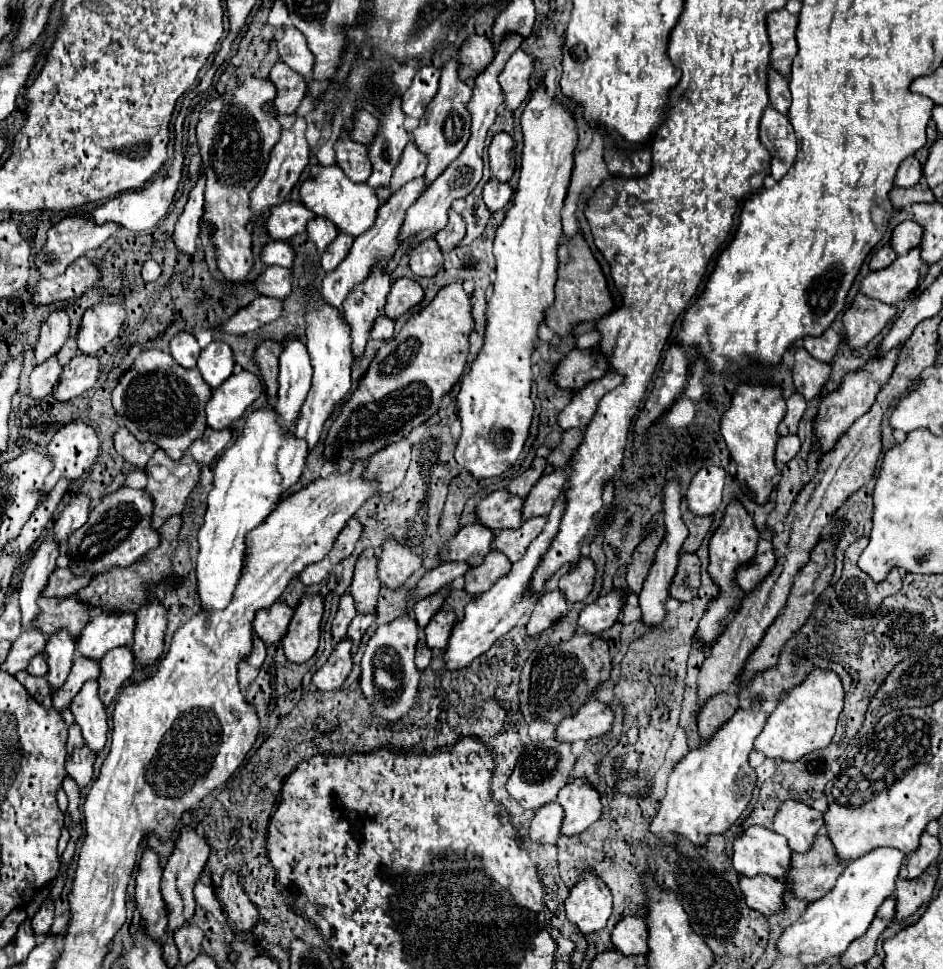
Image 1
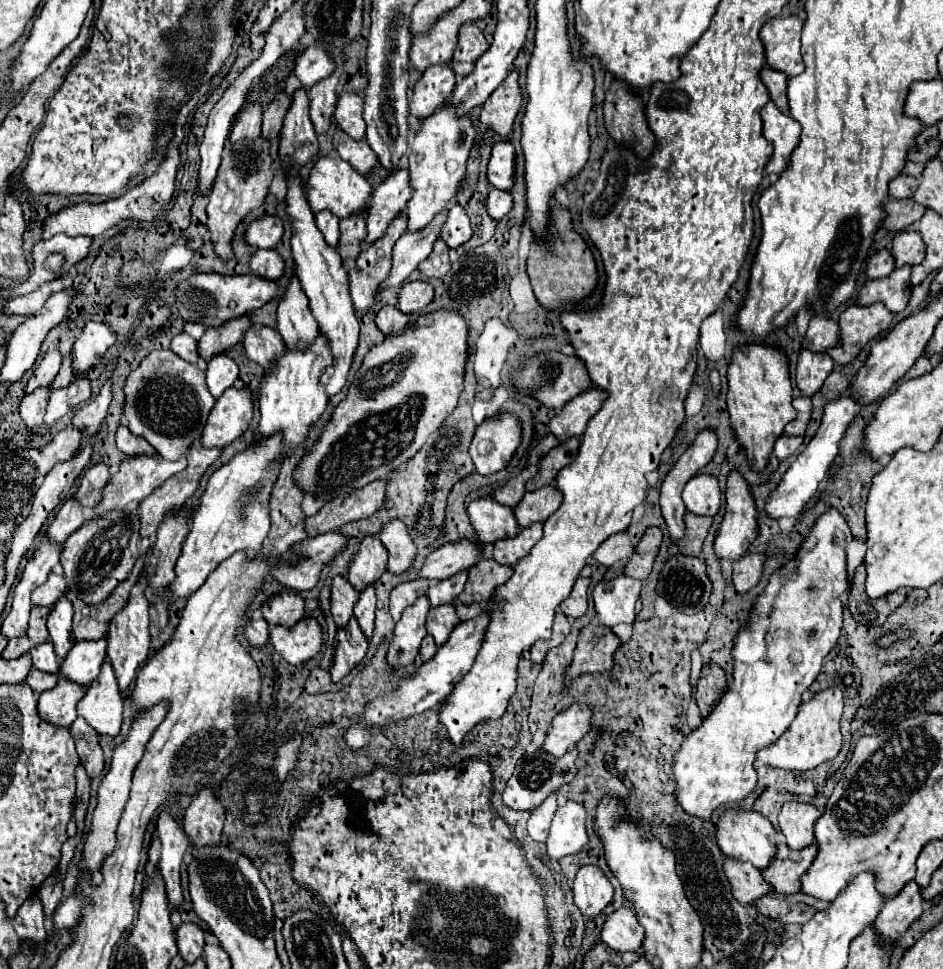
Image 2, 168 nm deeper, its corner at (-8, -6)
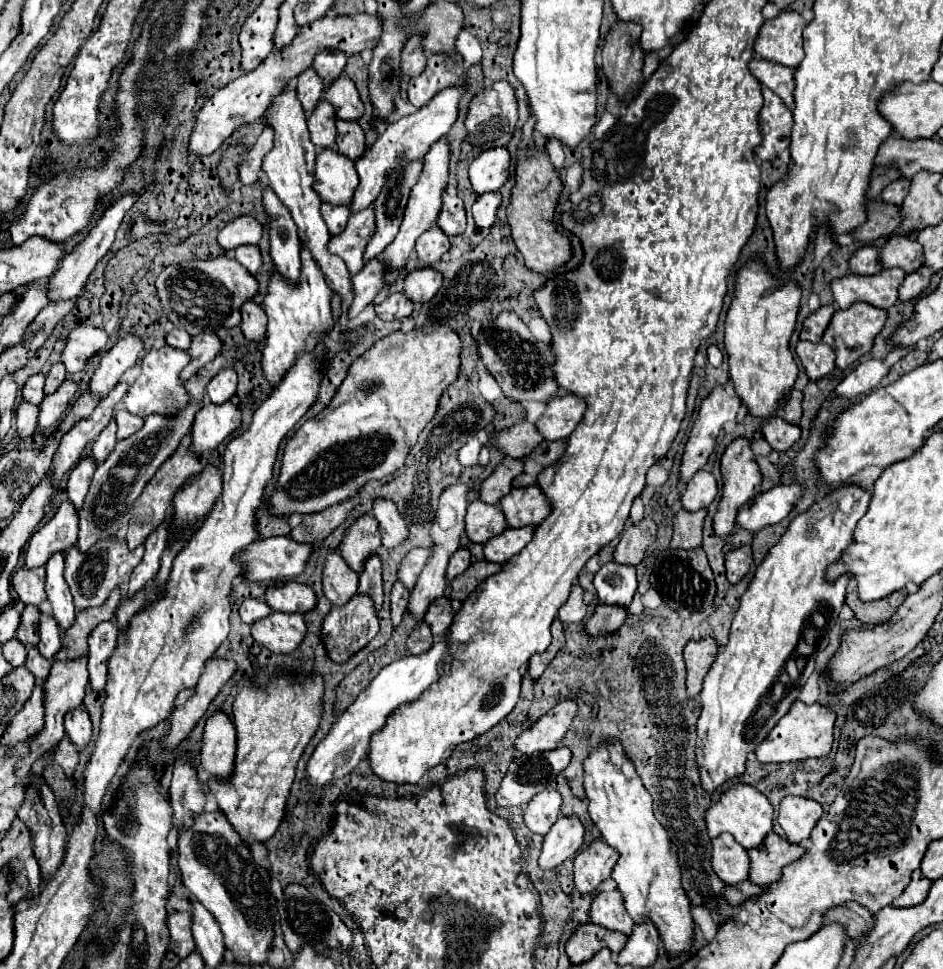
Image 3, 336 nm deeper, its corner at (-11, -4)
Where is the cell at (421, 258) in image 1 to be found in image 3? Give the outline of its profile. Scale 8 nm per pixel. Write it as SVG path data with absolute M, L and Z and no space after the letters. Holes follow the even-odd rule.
M433 228L429 232L425 232L419 240L417 240L417 256L419 260L425 264L425 266L433 266L437 264L443 254L447 254L451 248L451 242L449 238L441 232L441 228Z

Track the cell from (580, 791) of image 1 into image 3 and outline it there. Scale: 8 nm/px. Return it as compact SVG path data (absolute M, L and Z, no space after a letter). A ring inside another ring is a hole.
M559 816L549 834L545 836L543 850L539 856L539 866L543 870L557 868L563 860L577 854L583 844L585 828L577 816Z

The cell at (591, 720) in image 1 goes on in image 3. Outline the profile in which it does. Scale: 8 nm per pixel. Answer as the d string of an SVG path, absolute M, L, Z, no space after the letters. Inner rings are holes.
M563 700L555 708L551 708L541 720L537 720L529 730L525 730L517 742L515 748L523 754L533 752L547 752L559 746L559 742L569 732L569 726L573 718L577 716L577 702L575 700Z

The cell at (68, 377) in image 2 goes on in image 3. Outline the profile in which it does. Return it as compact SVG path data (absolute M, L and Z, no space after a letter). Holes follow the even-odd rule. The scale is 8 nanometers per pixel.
M57 362L51 370L49 370L49 374L47 374L47 382L45 382L45 392L47 394L53 394L59 386L61 386L61 382L65 380L65 366L61 364L61 362Z

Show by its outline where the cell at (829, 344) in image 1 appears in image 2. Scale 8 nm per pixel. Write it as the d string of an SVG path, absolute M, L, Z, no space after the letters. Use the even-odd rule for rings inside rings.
M812 316L802 348L812 352L826 352L838 342L838 324L826 316Z

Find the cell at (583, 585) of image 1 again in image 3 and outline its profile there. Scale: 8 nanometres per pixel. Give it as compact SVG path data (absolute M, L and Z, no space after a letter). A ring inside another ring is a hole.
M575 584L573 590L571 590L571 596L569 596L567 602L561 606L557 618L567 626L567 624L571 624L571 622L583 620L585 616L587 616L587 604L585 604L585 600L583 600L583 588L581 588L579 584Z

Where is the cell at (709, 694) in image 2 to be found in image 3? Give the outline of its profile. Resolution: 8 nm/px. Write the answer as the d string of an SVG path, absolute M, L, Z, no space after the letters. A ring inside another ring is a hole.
M691 640L685 646L685 664L687 664L687 696L695 698L701 692L705 674L709 672L713 660L717 658L719 646L715 640Z

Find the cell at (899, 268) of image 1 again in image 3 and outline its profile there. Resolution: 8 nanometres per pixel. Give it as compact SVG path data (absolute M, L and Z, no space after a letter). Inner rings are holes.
M889 268L873 276L849 274L831 282L839 308L849 308L853 302L869 302L877 308L891 308L899 300L899 286L905 280L901 268Z

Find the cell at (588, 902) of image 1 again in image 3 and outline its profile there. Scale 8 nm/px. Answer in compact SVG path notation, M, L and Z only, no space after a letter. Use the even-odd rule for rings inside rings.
M595 840L587 850L575 856L575 888L581 894L595 894L599 884L611 876L617 852L605 842Z

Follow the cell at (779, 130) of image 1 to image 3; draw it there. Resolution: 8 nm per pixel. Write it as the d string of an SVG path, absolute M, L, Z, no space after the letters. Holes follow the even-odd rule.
M763 88L763 108L759 114L759 128L763 142L755 148L755 156L759 160L775 160L789 146L791 128L793 128L793 112L783 104L777 94Z

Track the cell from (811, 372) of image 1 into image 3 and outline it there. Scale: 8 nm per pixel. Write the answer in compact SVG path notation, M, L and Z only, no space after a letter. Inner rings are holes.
M799 342L795 350L797 350L797 356L801 358L801 364L809 380L819 380L835 368L835 352L825 344Z

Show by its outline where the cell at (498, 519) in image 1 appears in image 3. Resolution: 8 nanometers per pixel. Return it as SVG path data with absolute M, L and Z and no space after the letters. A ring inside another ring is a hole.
M473 500L467 506L465 530L471 542L485 544L493 536L499 536L501 532L505 532L505 528L507 528L507 520L499 506L489 506L481 500Z

